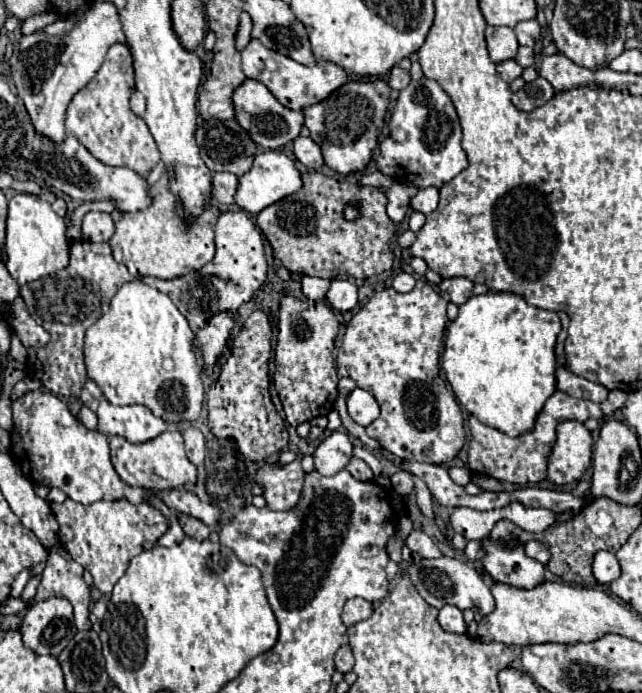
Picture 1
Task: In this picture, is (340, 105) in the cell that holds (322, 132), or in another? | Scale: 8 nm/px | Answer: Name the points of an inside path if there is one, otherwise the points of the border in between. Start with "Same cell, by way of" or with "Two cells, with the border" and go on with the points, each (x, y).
Same cell, by way of (325, 131)

